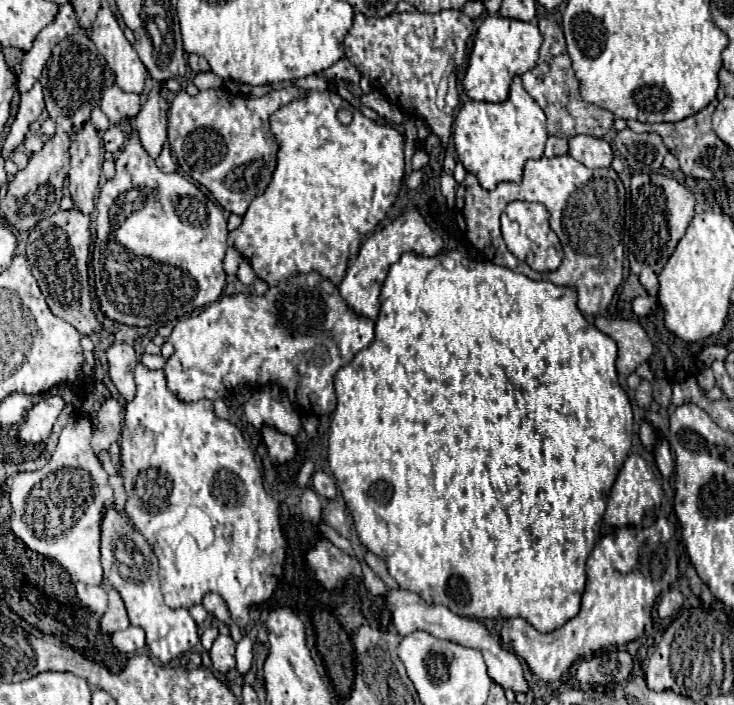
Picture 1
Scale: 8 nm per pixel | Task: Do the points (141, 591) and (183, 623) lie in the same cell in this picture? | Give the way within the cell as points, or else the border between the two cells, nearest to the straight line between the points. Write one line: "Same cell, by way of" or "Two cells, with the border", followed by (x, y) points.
Same cell, by way of (159, 609)

